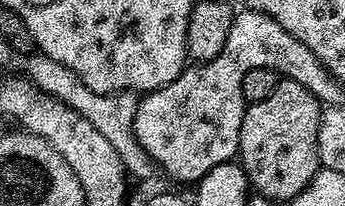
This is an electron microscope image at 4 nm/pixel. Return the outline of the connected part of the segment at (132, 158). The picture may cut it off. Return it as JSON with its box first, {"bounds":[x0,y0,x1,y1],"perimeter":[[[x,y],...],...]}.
{"bounds":[25,55,156,177],"perimeter":[[[34,55],[34,58],[26,65],[25,76],[30,79],[42,93],[54,96],[60,103],[66,104],[92,123],[100,134],[108,139],[109,143],[119,152],[123,160],[123,167],[127,174],[133,177],[150,177],[156,173],[156,166],[149,155],[140,147],[140,143],[134,138],[134,120],[138,110],[139,94],[133,91],[125,93],[97,93],[85,85],[77,75],[68,71],[64,63],[56,63],[56,59],[48,59],[41,55]]]}

